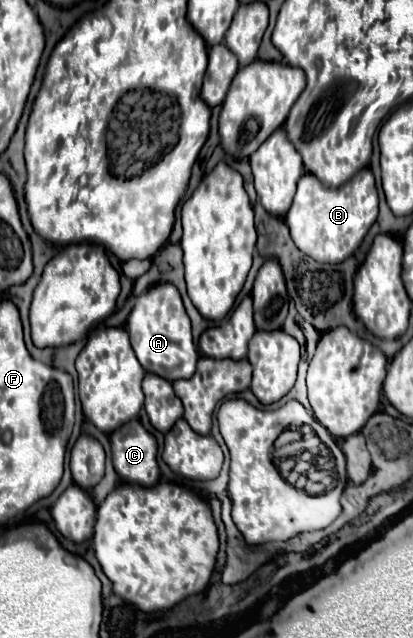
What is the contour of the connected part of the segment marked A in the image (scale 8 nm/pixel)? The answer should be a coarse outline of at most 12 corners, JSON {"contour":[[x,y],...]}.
{"contour":[[156,283],[126,321],[148,373],[192,377],[198,351],[178,289]]}

